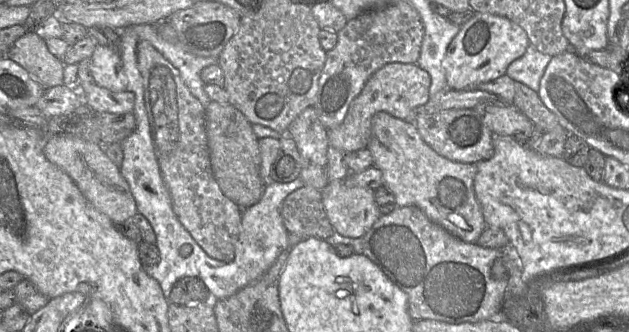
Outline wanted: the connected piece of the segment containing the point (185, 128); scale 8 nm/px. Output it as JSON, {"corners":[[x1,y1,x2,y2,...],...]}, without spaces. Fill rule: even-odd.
{"corners":[[139,41,136,56,153,144,173,211,211,258,231,262,235,258,241,232,242,209,224,195,214,177,208,150,205,107,191,94,178,70,151,43]]}

